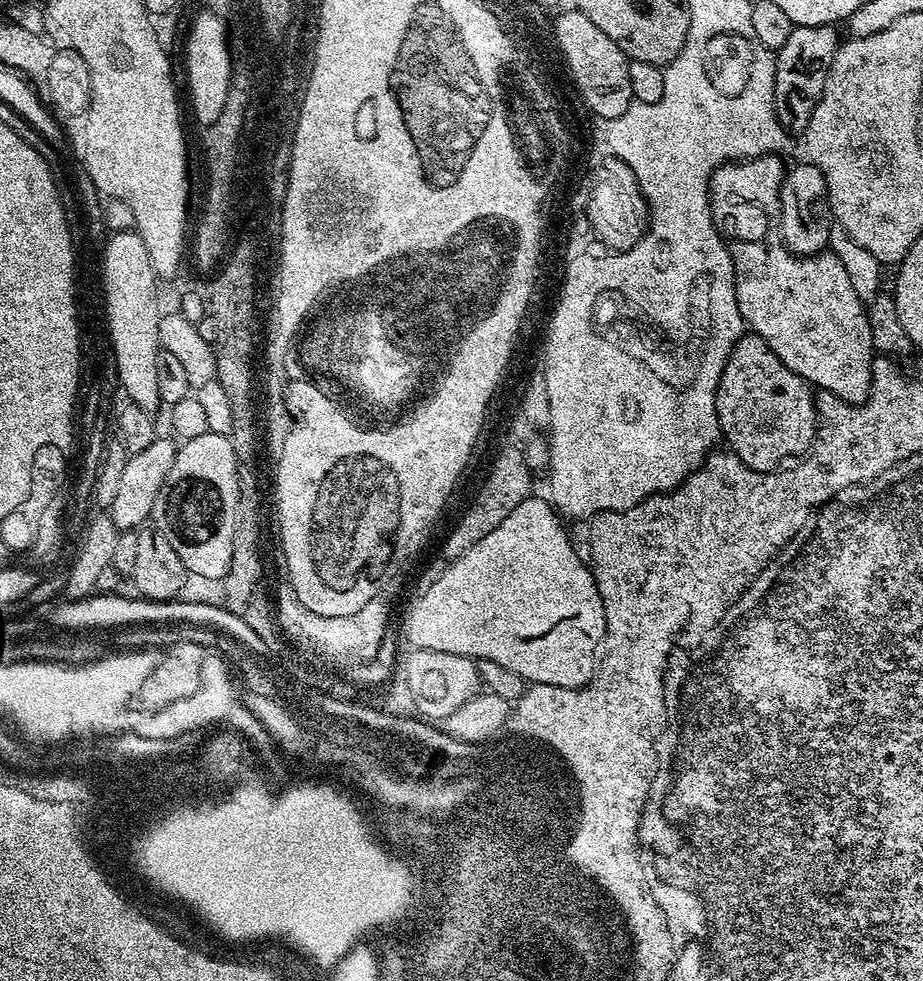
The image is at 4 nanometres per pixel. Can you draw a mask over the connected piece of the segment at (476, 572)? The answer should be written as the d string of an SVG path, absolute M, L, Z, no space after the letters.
M529 494L482 542L474 542L466 554L462 554L442 573L441 577L430 587L426 594L415 597L404 616L404 636L412 643L413 649L425 648L426 650L446 650L450 654L462 654L471 656L473 660L489 660L500 666L513 671L528 684L549 684L550 686L562 686L563 688L581 688L583 684L592 679L598 668L598 653L601 651L604 642L604 631L606 630L606 618L602 598L598 594L596 579L592 577L591 567L582 557L576 553L572 540L564 530L560 522L561 517L557 509L547 499L539 500L536 494Z

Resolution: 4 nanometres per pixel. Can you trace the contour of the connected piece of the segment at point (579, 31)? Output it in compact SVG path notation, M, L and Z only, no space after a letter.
M569 10L560 17L555 17L557 32L560 42L564 46L563 66L569 67L570 71L576 73L576 80L580 81L580 88L588 98L588 105L592 114L601 120L618 118L633 103L632 91L630 90L630 74L628 73L629 59L586 14Z

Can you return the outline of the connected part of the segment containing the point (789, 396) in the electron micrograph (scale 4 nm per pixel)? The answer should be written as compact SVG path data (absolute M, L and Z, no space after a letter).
M745 331L732 347L716 391L723 443L750 470L779 469L787 456L800 458L816 441L818 417L813 385L802 379L755 332Z

